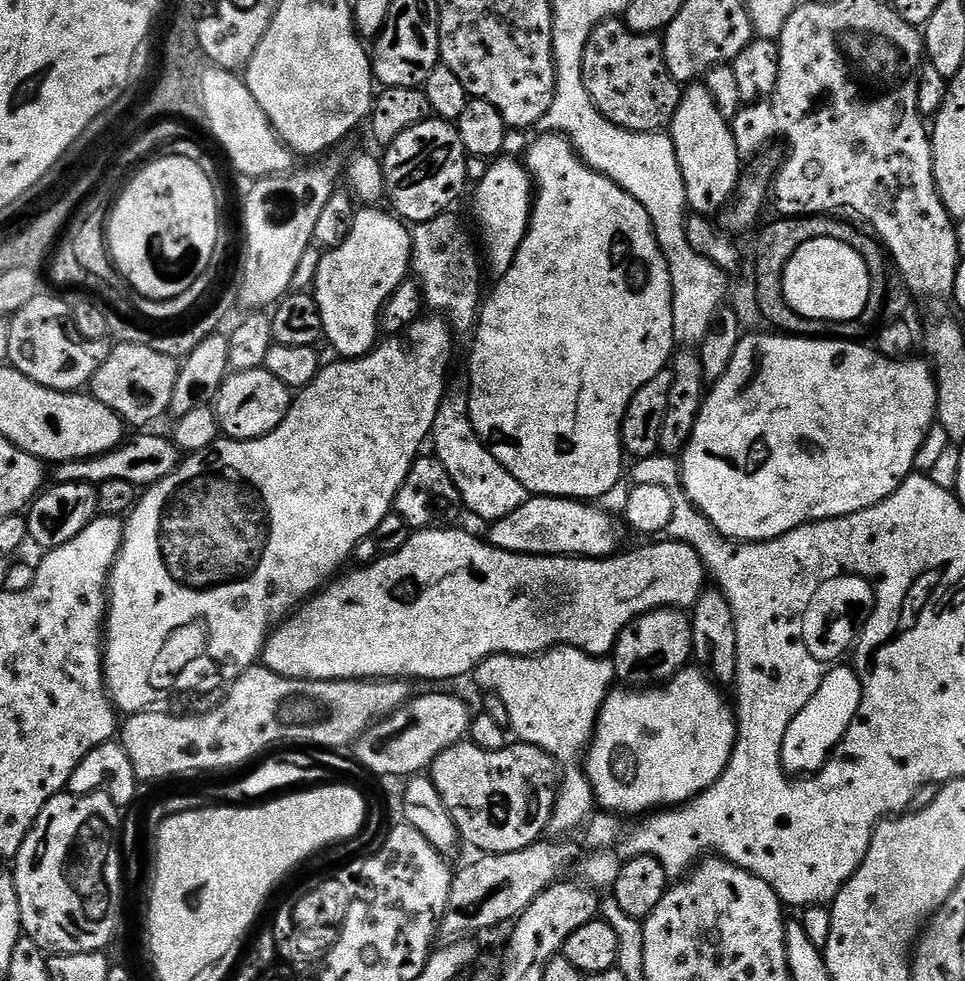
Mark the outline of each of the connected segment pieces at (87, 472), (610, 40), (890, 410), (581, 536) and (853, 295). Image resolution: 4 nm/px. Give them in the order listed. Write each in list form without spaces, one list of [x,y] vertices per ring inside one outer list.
[[[140,436],[137,440],[129,439],[119,448],[104,453],[103,456],[91,456],[89,460],[66,460],[55,465],[57,484],[91,484],[98,486],[102,482],[114,482],[114,478],[122,478],[122,482],[130,482],[137,489],[144,490],[153,484],[157,484],[162,478],[166,478],[180,465],[182,453],[176,441],[164,436]]]
[[[623,19],[603,20],[590,34],[586,42],[586,54],[582,54],[582,78],[600,113],[610,122],[631,132],[659,132],[667,129],[678,110],[682,88],[666,66],[663,39],[659,35],[638,34],[630,30]]]
[[[756,334],[741,335],[738,346],[734,350],[734,358],[730,358],[730,366],[726,366],[726,374],[722,374],[720,380],[715,381],[707,389],[706,395],[703,397],[700,405],[700,413],[694,422],[694,434],[690,434],[690,442],[684,447],[682,455],[679,457],[680,466],[680,482],[684,485],[686,494],[690,498],[690,502],[694,507],[716,527],[716,530],[731,540],[741,540],[747,544],[757,544],[763,540],[773,540],[782,534],[786,534],[790,530],[794,530],[798,526],[807,524],[813,520],[833,520],[839,516],[849,516],[850,514],[858,514],[862,510],[866,510],[870,506],[878,506],[878,502],[882,502],[886,498],[890,498],[890,494],[901,491],[904,479],[912,472],[912,467],[916,464],[916,459],[920,456],[920,451],[924,448],[924,439],[928,436],[928,431],[934,428],[937,423],[936,419],[936,378],[933,369],[927,363],[924,364],[917,358],[905,358],[903,360],[891,360],[886,358],[875,347],[864,344],[851,344],[848,340],[832,340],[833,338],[805,338],[800,335],[793,334],[772,334],[776,336],[752,336]]]
[[[533,495],[525,500],[518,510],[506,514],[506,518],[491,521],[492,528],[486,533],[488,543],[498,550],[506,550],[523,556],[590,556],[593,560],[603,560],[605,556],[614,556],[621,551],[620,528],[616,525],[617,517],[613,513],[592,502],[570,500],[567,496],[538,496]]]
[[[814,238],[798,247],[794,256],[786,266],[784,276],[785,302],[797,313],[810,320],[825,320],[833,325],[843,320],[856,320],[868,312],[868,302],[872,299],[872,270],[864,260],[846,242],[835,241],[834,238]]]

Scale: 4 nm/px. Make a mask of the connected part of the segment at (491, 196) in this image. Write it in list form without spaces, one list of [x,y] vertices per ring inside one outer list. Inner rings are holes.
[[[500,158],[495,162],[489,163],[486,178],[478,181],[475,185],[476,193],[472,196],[472,208],[476,211],[476,220],[484,227],[485,232],[482,256],[486,261],[487,267],[488,264],[492,267],[493,277],[496,278],[504,276],[506,270],[510,270],[510,266],[522,246],[524,235],[528,232],[528,221],[532,219],[532,206],[534,203],[534,181],[528,175],[527,167],[521,161],[519,164],[516,160],[504,159]]]

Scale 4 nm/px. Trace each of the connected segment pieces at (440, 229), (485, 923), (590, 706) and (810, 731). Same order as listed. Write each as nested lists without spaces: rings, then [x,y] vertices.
[[[452,215],[436,216],[433,220],[417,224],[411,229],[412,267],[410,272],[416,283],[420,285],[425,305],[429,309],[433,308],[436,311],[433,313],[439,314],[443,319],[447,320],[457,333],[471,333],[478,323],[482,307],[482,292],[480,296],[480,264],[482,268],[482,260],[477,249],[476,252],[472,249],[472,240],[468,237],[467,230],[460,225],[459,218]]]
[[[537,842],[528,848],[514,850],[510,854],[498,854],[497,856],[484,854],[476,858],[480,860],[466,865],[461,872],[457,871],[452,878],[448,907],[442,921],[443,931],[448,931],[449,937],[456,938],[461,934],[472,934],[468,932],[480,932],[483,928],[492,928],[495,924],[506,923],[505,925],[507,925],[509,922],[515,921],[516,917],[530,906],[530,902],[534,902],[534,898],[538,898],[538,894],[542,894],[550,885],[557,883],[563,877],[560,875],[567,870],[570,864],[577,863],[578,855],[576,856],[574,845],[544,843]]]
[[[561,646],[538,656],[491,656],[476,667],[474,679],[485,688],[485,693],[492,693],[502,700],[509,715],[511,735],[519,743],[538,746],[550,754],[557,765],[572,768],[585,759],[588,745],[592,743],[596,719],[600,717],[605,698],[614,688],[616,666],[611,659]]]
[[[835,665],[825,673],[814,698],[810,698],[783,735],[780,762],[790,776],[810,776],[819,772],[857,716],[861,706],[859,673],[844,665]]]

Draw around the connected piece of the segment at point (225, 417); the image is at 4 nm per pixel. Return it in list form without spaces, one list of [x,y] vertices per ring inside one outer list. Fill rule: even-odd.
[[[264,367],[254,370],[232,372],[224,379],[214,401],[216,420],[220,423],[221,433],[230,440],[257,440],[270,434],[286,418],[292,409],[294,396],[287,386],[278,382],[274,374]]]

